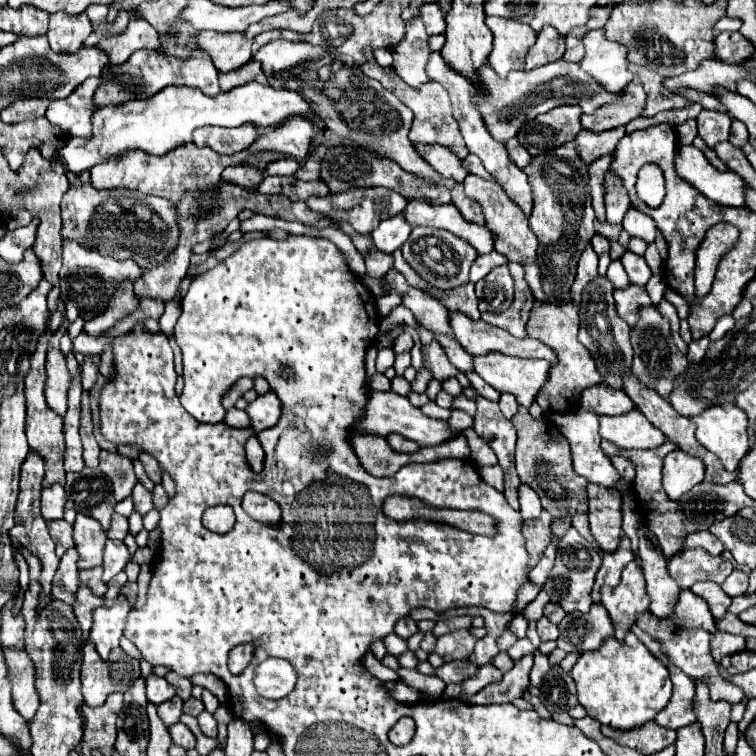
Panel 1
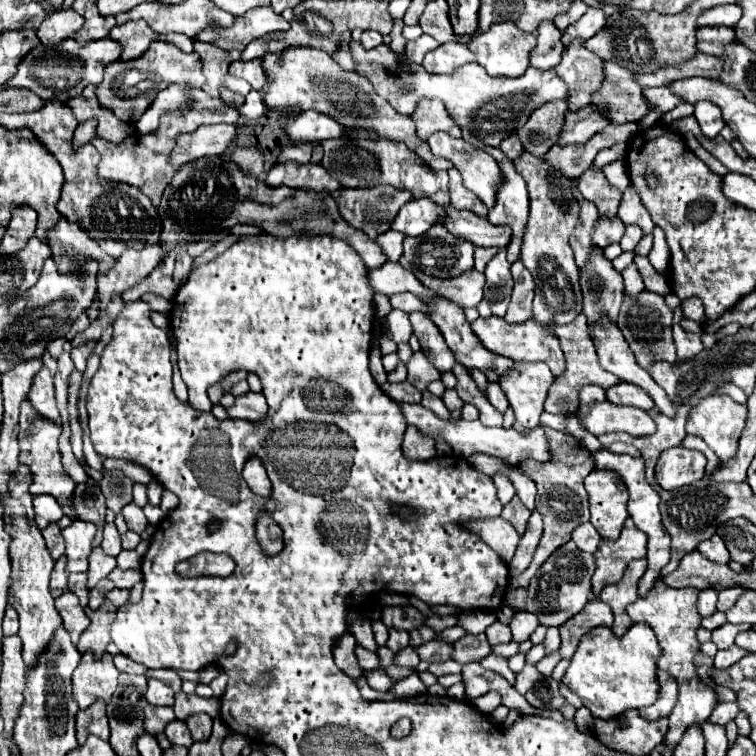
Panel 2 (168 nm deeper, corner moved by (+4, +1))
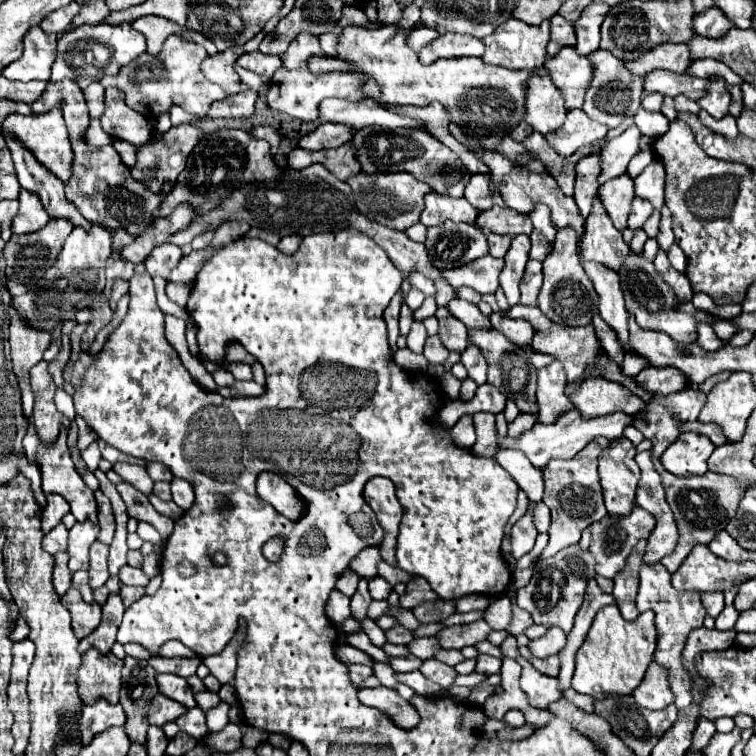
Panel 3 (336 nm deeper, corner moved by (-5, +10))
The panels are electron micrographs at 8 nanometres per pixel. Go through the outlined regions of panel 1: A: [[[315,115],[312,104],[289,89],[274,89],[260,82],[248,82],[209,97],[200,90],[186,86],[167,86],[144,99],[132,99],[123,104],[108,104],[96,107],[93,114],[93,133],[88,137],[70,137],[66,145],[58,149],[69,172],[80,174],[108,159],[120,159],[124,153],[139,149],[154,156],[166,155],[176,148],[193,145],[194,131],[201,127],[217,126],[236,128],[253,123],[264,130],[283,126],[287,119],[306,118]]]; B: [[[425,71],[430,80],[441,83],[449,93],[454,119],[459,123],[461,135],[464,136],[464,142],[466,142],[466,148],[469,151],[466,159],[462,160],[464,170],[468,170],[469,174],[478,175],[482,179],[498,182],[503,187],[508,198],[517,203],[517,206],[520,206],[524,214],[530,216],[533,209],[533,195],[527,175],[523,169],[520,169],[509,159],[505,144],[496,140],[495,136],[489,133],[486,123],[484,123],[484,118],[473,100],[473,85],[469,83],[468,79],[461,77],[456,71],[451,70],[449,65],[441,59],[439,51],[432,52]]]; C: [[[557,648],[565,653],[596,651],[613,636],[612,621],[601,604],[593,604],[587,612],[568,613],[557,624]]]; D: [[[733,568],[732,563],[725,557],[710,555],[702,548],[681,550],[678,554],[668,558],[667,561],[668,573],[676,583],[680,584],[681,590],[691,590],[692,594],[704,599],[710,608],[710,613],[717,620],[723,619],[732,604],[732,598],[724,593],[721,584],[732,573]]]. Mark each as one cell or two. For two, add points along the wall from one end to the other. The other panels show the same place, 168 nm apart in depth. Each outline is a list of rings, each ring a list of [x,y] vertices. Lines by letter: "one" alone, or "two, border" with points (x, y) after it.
A: one
B: two, border (469, 154), (473, 153), (480, 160), (493, 179)
C: one
D: two, border (720, 584), (703, 580), (695, 582), (690, 589)

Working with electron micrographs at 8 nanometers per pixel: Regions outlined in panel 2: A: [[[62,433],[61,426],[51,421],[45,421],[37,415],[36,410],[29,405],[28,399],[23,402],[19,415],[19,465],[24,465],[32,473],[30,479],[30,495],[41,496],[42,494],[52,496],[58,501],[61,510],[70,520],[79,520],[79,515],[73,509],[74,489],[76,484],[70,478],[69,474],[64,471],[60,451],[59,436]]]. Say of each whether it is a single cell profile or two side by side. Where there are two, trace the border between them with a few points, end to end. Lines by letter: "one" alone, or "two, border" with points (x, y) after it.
A: one

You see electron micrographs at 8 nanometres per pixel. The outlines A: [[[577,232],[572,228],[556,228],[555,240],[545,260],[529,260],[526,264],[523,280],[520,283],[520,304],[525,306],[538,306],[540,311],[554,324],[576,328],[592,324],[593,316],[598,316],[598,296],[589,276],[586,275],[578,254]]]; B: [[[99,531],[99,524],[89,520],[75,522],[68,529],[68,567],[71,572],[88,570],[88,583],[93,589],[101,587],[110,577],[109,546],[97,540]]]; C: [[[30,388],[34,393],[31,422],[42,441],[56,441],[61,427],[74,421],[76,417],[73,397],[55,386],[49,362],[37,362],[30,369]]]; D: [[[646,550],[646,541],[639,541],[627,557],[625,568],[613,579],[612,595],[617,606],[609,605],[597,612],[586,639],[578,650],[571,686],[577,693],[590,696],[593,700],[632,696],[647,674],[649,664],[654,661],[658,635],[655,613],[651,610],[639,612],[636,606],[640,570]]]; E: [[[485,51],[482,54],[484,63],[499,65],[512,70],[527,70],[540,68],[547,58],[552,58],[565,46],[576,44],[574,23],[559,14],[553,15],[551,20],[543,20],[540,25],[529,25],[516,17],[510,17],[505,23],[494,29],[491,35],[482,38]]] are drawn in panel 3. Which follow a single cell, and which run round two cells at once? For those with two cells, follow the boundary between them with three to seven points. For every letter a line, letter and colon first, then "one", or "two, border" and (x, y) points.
A: two, border (542, 262), (541, 272), (543, 279), (537, 294), (538, 305)
B: two, border (96, 540), (90, 545), (88, 551), (88, 570)
C: two, border (57, 387), (52, 396), (54, 406), (68, 422)
D: two, border (617, 605), (618, 611), (627, 620), (634, 620), (640, 612)
E: two, border (550, 20), (549, 39), (545, 48), (548, 57)

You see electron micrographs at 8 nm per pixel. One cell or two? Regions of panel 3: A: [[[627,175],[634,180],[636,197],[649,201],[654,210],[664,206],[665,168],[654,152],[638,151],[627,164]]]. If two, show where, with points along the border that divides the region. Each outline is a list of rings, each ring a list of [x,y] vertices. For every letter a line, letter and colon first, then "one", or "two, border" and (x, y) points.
A: two, border (655, 157), (643, 168), (633, 179)

